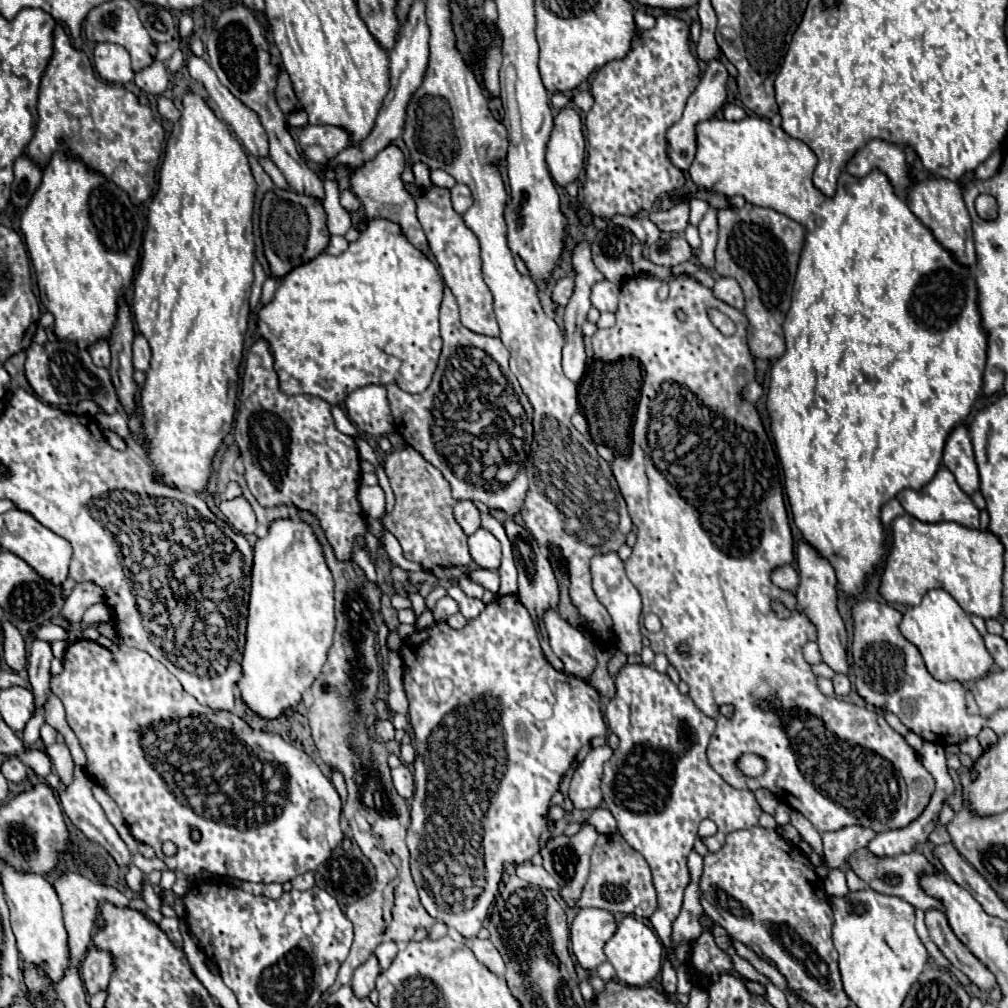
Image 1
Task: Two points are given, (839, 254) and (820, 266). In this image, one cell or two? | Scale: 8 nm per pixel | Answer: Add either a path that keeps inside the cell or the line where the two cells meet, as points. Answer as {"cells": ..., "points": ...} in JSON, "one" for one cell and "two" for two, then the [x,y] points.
{"cells":"one","points":[[832,259]]}

